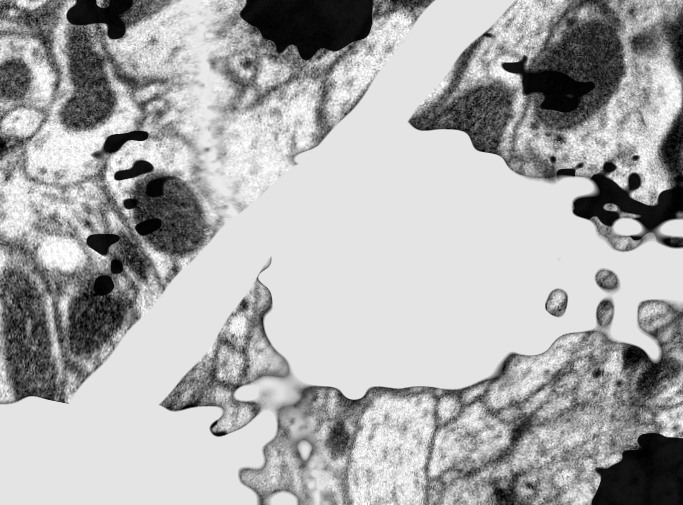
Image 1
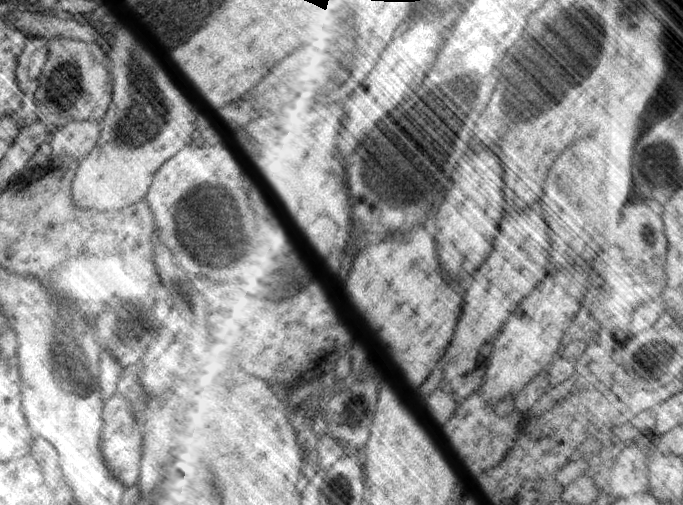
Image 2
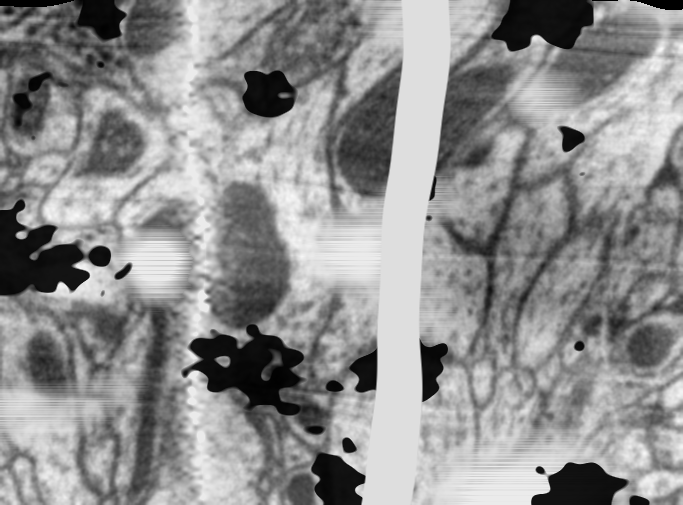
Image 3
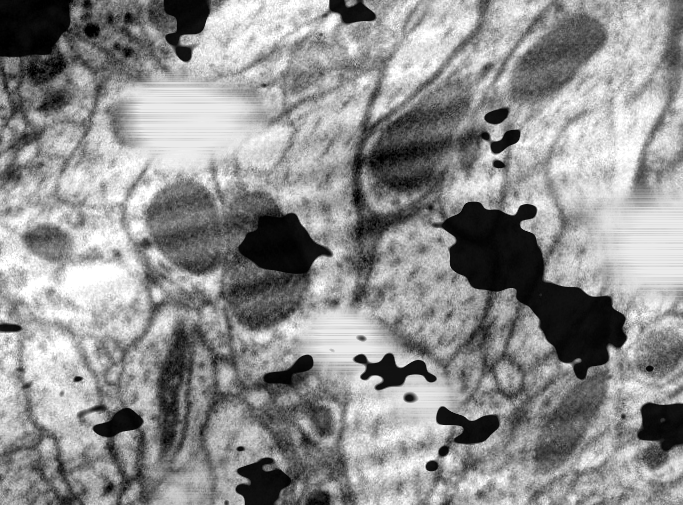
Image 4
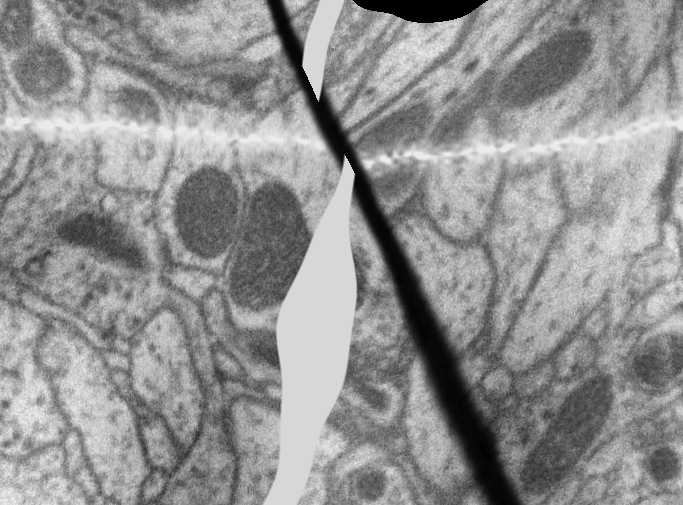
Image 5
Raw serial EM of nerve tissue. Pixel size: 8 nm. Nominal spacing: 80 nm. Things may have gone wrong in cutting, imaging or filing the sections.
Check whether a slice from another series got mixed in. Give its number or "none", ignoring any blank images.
none

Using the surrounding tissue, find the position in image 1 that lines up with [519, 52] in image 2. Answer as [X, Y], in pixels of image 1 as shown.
[543, 62]

